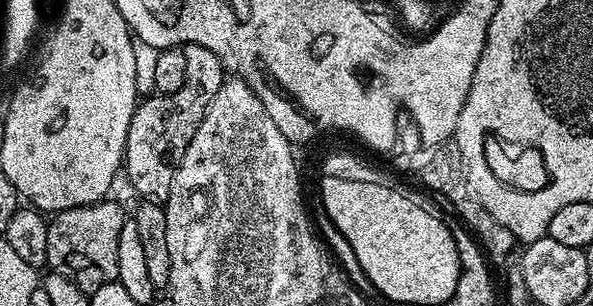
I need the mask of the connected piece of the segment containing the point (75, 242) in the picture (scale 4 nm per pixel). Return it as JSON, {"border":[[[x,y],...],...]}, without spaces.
{"border":[[[113,198],[56,213],[47,230],[48,267],[53,270],[69,267],[72,279],[85,290],[99,290],[104,284],[114,283],[119,274],[119,230],[123,230],[126,219],[127,212]]]}

